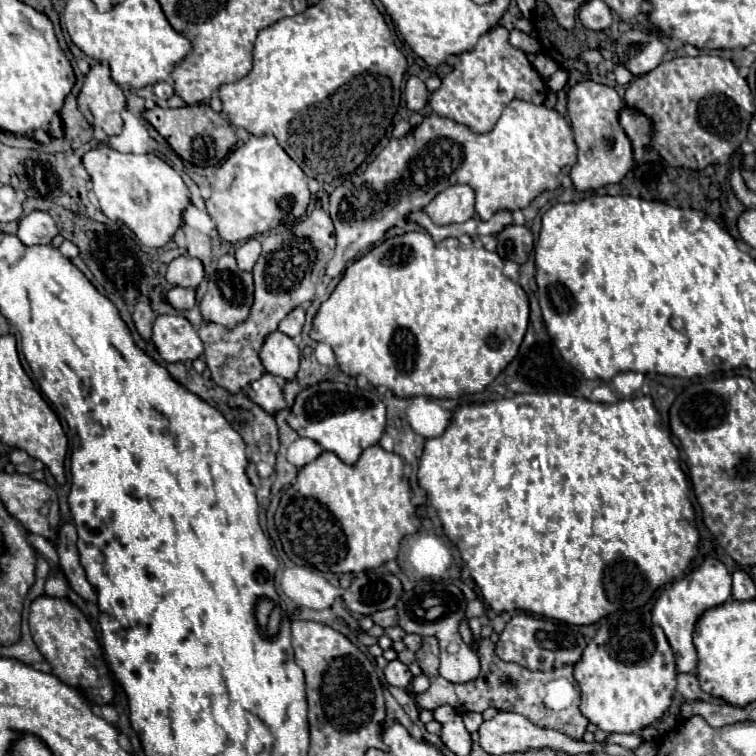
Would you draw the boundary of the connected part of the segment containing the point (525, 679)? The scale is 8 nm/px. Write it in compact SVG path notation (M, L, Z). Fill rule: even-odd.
M424 638L422 642L422 648L416 652L416 662L418 666L422 668L422 672L430 678L430 688L424 692L424 694L418 694L416 696L416 702L422 710L436 710L438 706L442 704L448 704L452 706L454 710L458 710L460 714L466 714L466 712L484 712L486 708L494 706L498 710L508 710L508 712L518 712L522 716L526 716L532 724L540 726L540 728L554 728L554 730L560 730L576 740L582 738L582 734L586 732L586 726L588 726L588 720L580 714L578 710L578 704L566 708L566 710L560 710L560 712L554 712L550 708L544 706L542 698L544 698L544 684L552 678L560 678L560 676L566 676L566 678L572 678L572 666L564 666L564 668L556 668L552 672L532 672L520 664L512 664L512 662L504 662L496 656L496 650L494 650L494 642L488 640L488 638L482 638L480 640L480 648L478 648L478 658L480 658L480 664L482 664L482 672L476 680L470 680L466 684L452 684L448 680L444 680L438 672L438 640L436 638Z

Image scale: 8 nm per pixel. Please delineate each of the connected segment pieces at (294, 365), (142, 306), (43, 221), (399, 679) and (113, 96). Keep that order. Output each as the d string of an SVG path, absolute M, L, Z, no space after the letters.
M274 330L264 340L260 360L266 372L280 376L284 380L294 380L300 364L300 350L292 338L288 338L280 330Z
M140 296L134 304L134 312L132 312L132 320L136 324L136 330L140 332L140 336L144 340L150 340L150 334L152 334L152 324L156 320L156 314L148 302L146 296Z
M32 212L24 216L18 224L18 238L28 246L50 244L56 234L58 234L58 228L48 212Z
M400 660L388 662L388 666L384 668L384 676L386 676L386 682L390 686L400 686L400 688L406 688L412 680L412 674L410 674L408 666L402 664Z
M96 64L84 78L78 94L78 110L90 120L92 126L100 126L108 136L122 132L120 112L126 108L124 92L110 78L106 64Z

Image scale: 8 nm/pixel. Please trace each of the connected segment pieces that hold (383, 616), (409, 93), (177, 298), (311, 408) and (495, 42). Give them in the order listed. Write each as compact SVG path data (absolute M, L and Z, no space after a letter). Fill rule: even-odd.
M388 608L388 610L380 610L376 614L372 614L374 624L380 624L382 628L390 628L390 626L398 626L398 616L396 616L396 608Z
M418 76L408 78L406 88L404 88L404 96L406 96L406 106L412 112L422 110L426 106L426 102L428 102L428 90L426 90L424 82Z
M176 286L176 288L168 290L166 300L168 300L176 310L184 312L184 310L192 310L192 308L194 308L194 304L196 304L196 294L194 294L194 290Z
M318 382L296 396L286 422L298 436L318 442L324 450L334 452L344 464L354 464L364 448L380 442L386 428L386 406L370 390L342 382Z
M494 26L484 34L476 48L462 52L452 70L442 78L442 84L430 96L430 108L444 118L470 126L474 132L484 134L494 128L502 108L506 108L514 98L522 98L532 104L544 104L548 86L544 78L528 62L526 54L508 42L508 30L504 26Z

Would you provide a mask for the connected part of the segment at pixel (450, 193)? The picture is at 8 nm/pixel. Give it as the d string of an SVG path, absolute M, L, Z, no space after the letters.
M448 186L442 190L424 212L432 218L434 224L454 224L466 222L474 216L474 190L470 186Z

